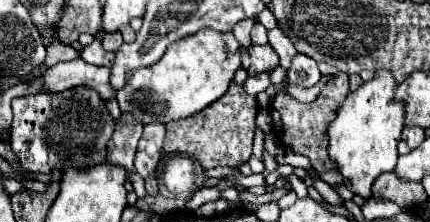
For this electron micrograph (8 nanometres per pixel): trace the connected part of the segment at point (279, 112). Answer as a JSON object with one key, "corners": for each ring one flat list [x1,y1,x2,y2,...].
{"corners":[[334,74,328,78,328,82,324,84,322,92,318,94,318,98,310,104,302,104,296,98,292,98,290,94,286,94,286,86,288,86,288,78,284,78,284,88,276,92,276,98,272,102,272,126,274,126,274,136,280,140,280,144,296,154,308,156,310,164,316,172,326,172,326,170,336,170,334,162,328,158,328,136,326,136,326,128,328,124,336,118,340,104,344,102,344,98,348,96,348,76,346,74]]}

